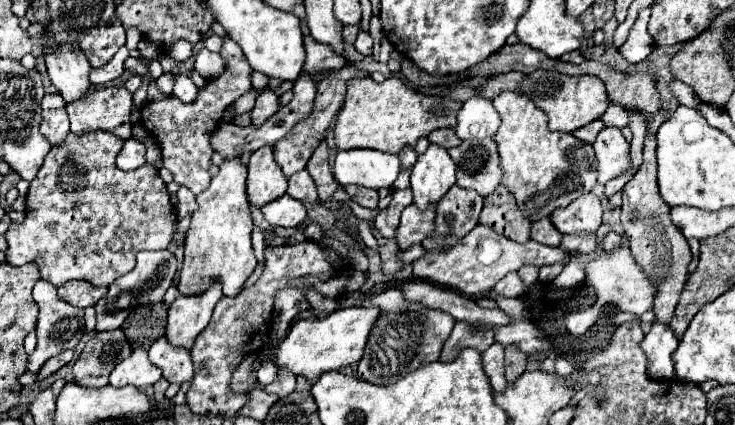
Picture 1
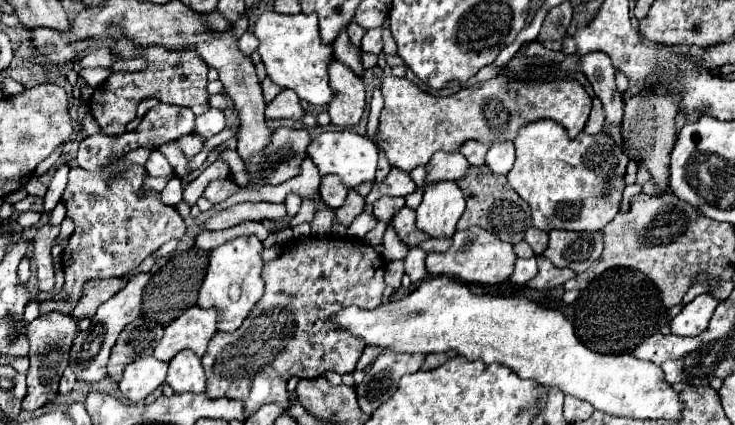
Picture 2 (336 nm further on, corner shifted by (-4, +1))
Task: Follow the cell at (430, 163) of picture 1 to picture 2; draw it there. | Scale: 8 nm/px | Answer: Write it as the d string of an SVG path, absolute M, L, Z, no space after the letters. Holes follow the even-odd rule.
M454 181L428 183L424 189L422 203L416 209L416 225L420 231L428 233L430 237L452 237L462 213L464 213L464 197Z

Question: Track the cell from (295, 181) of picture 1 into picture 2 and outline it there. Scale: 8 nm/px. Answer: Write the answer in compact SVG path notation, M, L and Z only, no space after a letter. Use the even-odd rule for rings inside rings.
M324 175L320 179L320 195L328 207L332 209L340 207L346 199L346 193L348 193L348 187L344 187L336 175Z

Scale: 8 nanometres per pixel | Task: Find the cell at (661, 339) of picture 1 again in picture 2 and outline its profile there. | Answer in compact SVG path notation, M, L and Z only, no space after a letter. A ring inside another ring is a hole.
M698 295L694 301L690 301L682 311L670 321L670 329L674 335L682 337L696 337L700 335L706 327L708 321L716 309L718 301L710 295Z

